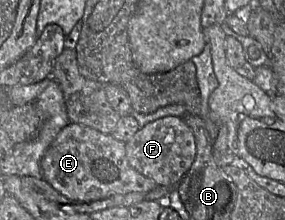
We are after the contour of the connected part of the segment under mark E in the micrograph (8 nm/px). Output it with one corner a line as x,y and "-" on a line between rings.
70,122
63,127
41,161
43,178
70,199
99,200
130,192
148,193
158,185
154,180
133,169
127,159
126,142
117,140
113,133
103,133
91,126

